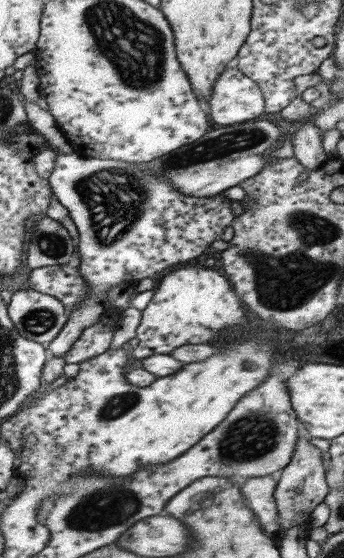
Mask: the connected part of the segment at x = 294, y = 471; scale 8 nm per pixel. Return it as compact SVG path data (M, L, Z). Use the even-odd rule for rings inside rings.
M303 436L297 437L297 441L295 441L295 450L293 451L293 455L291 455L291 460L281 469L280 478L276 482L272 494L275 501L275 507L277 507L277 521L282 529L280 531L281 535L284 534L284 530L290 528L292 524L307 524L309 513L315 509L317 504L324 501L324 496L327 492L328 487L325 484L325 470L321 459L321 451L311 445L309 439L303 438Z

